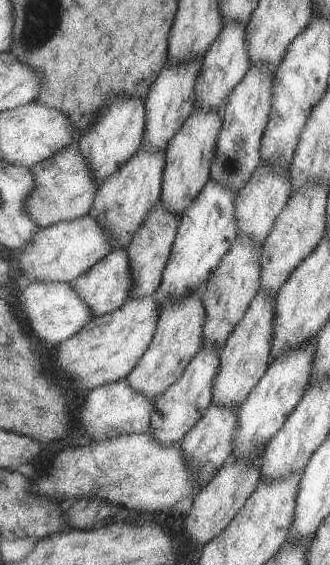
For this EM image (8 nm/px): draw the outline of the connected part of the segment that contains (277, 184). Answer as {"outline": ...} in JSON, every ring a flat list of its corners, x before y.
{"outline":[[264,161,255,167,250,174,249,180,234,194,234,217,236,220,236,234,246,237,253,243,261,245,269,234,269,229,274,223,275,217,285,206,290,197,290,182,288,179,288,168,278,169,275,173,266,166]]}

